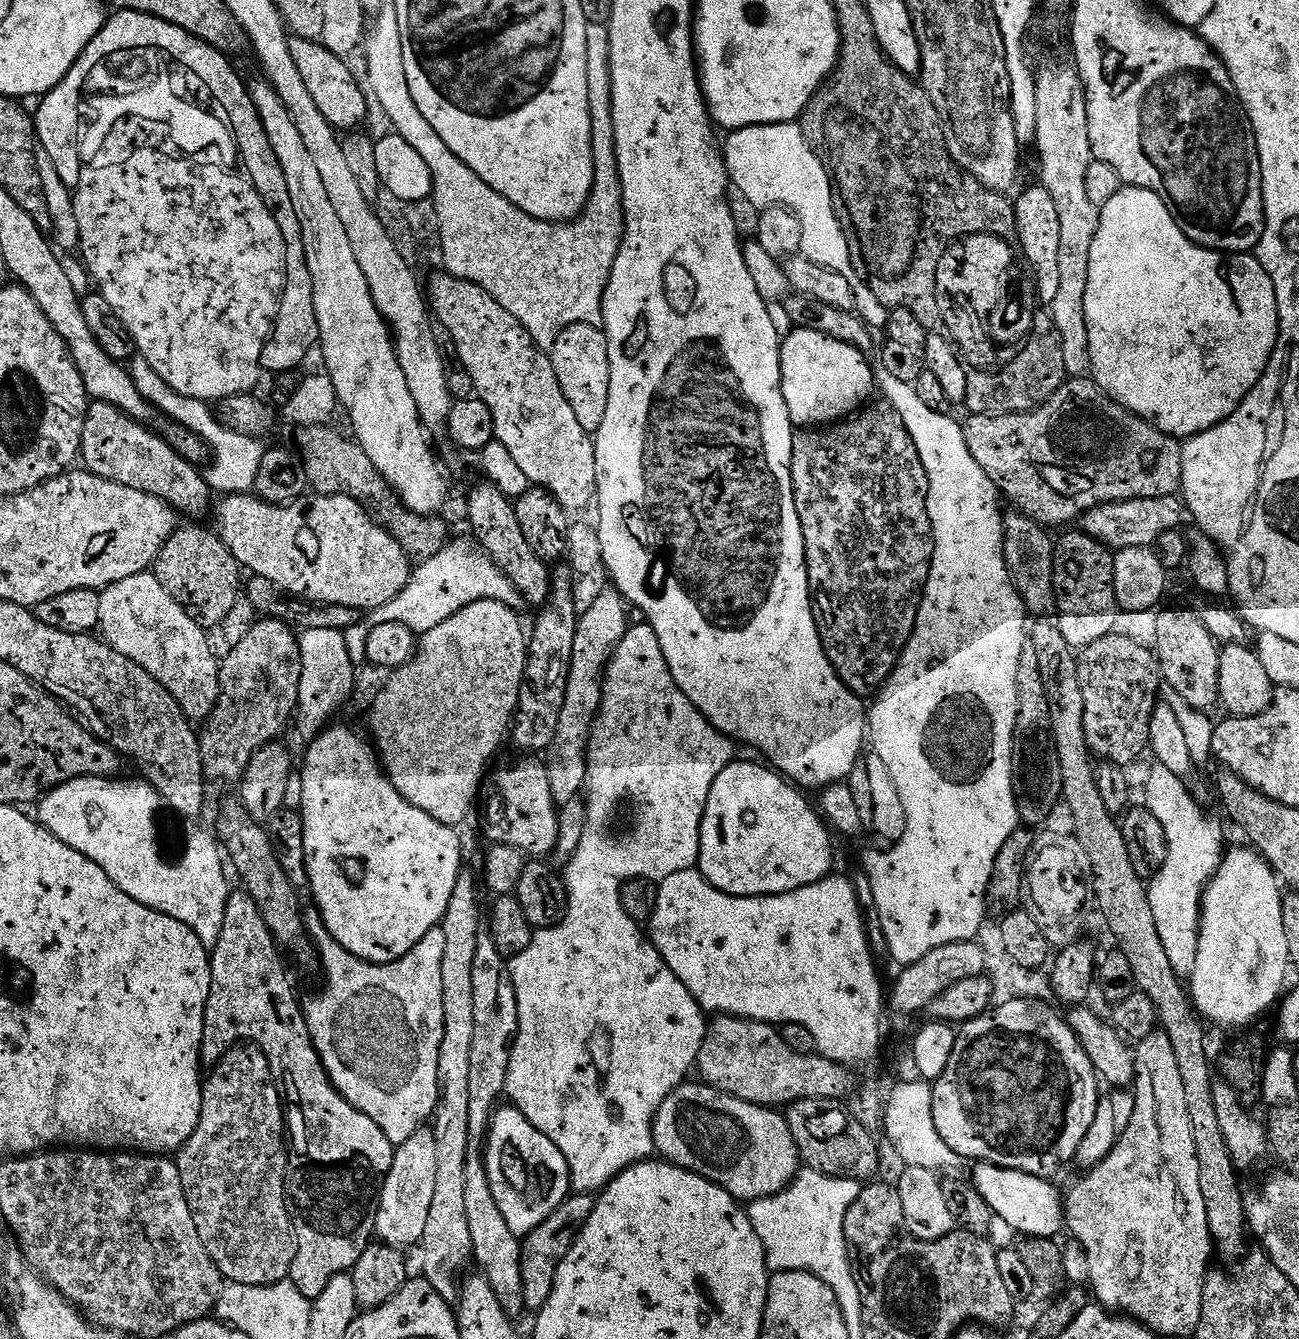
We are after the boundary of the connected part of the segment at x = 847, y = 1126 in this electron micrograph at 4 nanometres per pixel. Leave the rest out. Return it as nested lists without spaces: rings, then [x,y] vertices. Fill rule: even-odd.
[[[806,1098],[787,1105],[786,1119],[790,1126],[790,1134],[794,1134],[794,1142],[800,1151],[801,1161],[811,1171],[821,1172],[827,1176],[861,1182],[875,1181],[879,1177],[876,1175],[880,1172],[880,1148],[872,1137],[873,1133],[860,1121],[859,1115],[851,1111],[844,1112],[844,1106],[839,1100],[815,1100],[814,1098]]]

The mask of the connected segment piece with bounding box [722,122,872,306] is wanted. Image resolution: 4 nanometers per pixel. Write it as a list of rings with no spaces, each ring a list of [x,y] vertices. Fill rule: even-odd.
[[[799,123],[755,124],[729,131],[727,136],[728,141],[723,141],[722,151],[731,187],[735,191],[737,188],[756,210],[789,208],[802,226],[802,255],[810,262],[818,262],[818,266],[826,266],[842,274],[842,278],[850,282],[857,305],[869,303],[872,291],[852,267],[847,238],[840,219],[834,214],[832,178],[825,173],[823,162],[806,142]]]

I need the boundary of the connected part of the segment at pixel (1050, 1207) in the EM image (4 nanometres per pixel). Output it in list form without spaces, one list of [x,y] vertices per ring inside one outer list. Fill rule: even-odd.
[[[983,1162],[975,1165],[976,1173],[970,1176],[971,1183],[978,1194],[989,1204],[993,1217],[1004,1224],[1009,1224],[1014,1231],[1025,1236],[1059,1237],[1060,1227],[1066,1224],[1064,1215],[1065,1201],[1056,1193],[1056,1188],[1043,1176],[1031,1176],[1018,1170],[999,1168],[996,1164]]]

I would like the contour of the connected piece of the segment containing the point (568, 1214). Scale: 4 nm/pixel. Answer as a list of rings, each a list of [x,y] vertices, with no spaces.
[[[592,1194],[569,1195],[568,1199],[562,1201],[558,1210],[542,1222],[528,1236],[523,1237],[520,1246],[520,1261],[522,1262],[522,1298],[524,1307],[528,1310],[539,1310],[546,1306],[546,1302],[552,1293],[554,1278],[558,1274],[558,1266],[566,1258],[566,1254],[572,1249],[578,1239],[578,1229],[590,1218],[594,1210],[597,1197]]]

